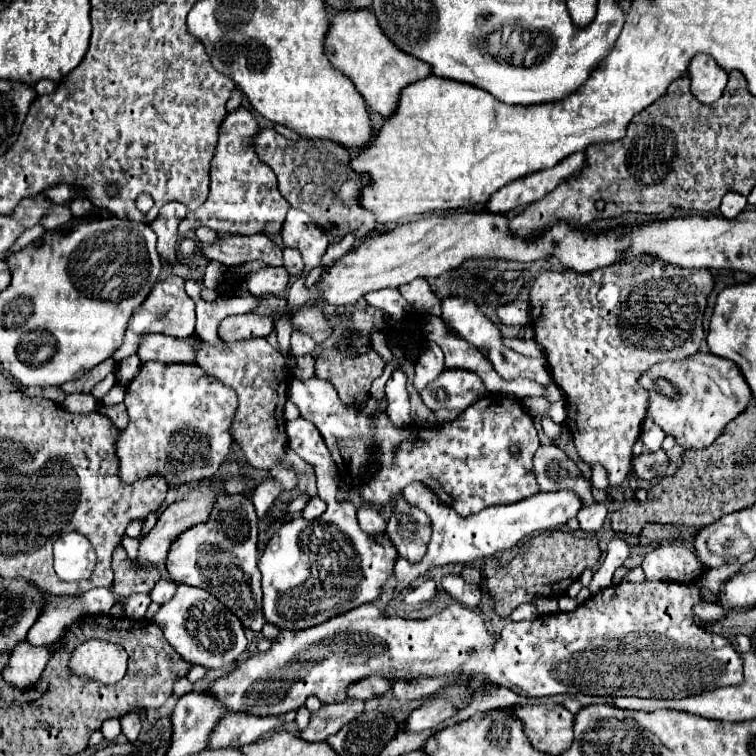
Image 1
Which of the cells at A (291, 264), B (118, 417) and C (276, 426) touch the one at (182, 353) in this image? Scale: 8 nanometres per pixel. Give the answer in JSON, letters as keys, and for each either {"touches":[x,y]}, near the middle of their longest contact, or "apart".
{"A":"apart","B":"apart","C":{"touches":[194,350]}}

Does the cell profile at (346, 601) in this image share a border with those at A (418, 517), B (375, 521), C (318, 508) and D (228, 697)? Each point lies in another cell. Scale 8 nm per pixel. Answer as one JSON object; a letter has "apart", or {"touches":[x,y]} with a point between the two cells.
{"A":{"touches":[393,543]},"B":{"touches":[365,530]},"C":{"touches":[318,517]},"D":{"touches":[326,621]}}

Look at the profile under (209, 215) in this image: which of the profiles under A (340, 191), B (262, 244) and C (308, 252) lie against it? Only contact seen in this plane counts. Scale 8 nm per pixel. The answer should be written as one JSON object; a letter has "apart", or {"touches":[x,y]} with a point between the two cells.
{"A":{"touches":[270,168]},"B":{"touches":[245,235]},"C":{"touches":[284,219]}}

